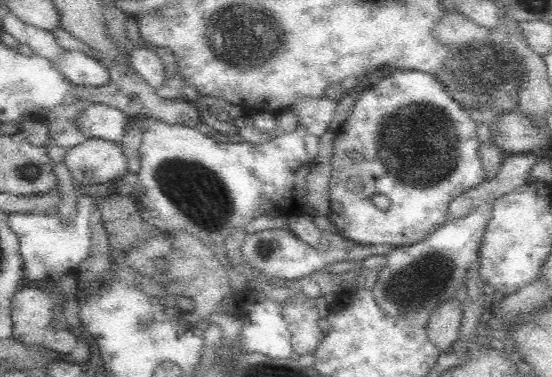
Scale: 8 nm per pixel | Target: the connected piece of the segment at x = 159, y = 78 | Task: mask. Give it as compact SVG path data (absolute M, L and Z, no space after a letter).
M144 44L140 46L130 46L130 66L134 68L136 74L144 78L144 82L152 88L158 90L164 84L164 64L160 56L154 52L154 48L148 48Z

